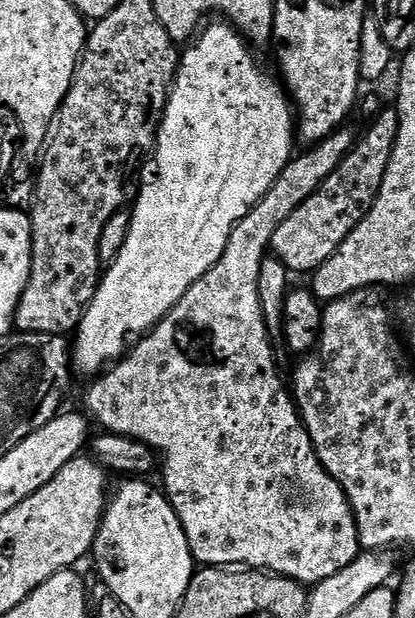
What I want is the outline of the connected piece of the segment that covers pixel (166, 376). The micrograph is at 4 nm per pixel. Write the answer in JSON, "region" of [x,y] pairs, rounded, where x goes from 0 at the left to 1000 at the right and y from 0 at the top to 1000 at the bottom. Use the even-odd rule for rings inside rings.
{"region":[[[817,207],[805,215],[793,217],[778,230],[749,235],[737,244],[711,248],[699,264],[665,285],[655,304],[627,317],[627,324],[559,369],[549,382],[549,395],[540,395],[540,408],[530,421],[520,421],[516,432],[501,439],[405,506],[390,515],[388,521],[359,536],[349,544],[330,549],[311,561],[308,571],[287,579],[253,602],[234,607],[227,618],[207,631],[207,660],[205,668],[219,678],[224,675],[239,683],[248,697],[284,702],[289,707],[323,709],[328,714],[345,715],[386,738],[386,769],[390,767],[388,785],[395,788],[400,804],[410,807],[410,816],[431,837],[434,848],[451,864],[458,892],[467,901],[470,911],[484,913],[496,919],[600,919],[605,922],[627,922],[653,929],[672,929],[677,935],[701,935],[706,942],[725,942],[740,950],[752,951],[766,942],[790,939],[790,932],[810,932],[819,919],[839,919],[848,906],[858,906],[867,895],[863,882],[863,850],[853,840],[848,822],[834,807],[834,798],[810,783],[810,777],[771,751],[771,744],[757,730],[752,712],[742,706],[737,691],[728,688],[728,678],[720,672],[716,655],[696,629],[680,631],[680,612],[670,607],[670,589],[660,583],[660,563],[651,557],[655,544],[641,532],[636,508],[627,505],[627,476],[617,466],[622,448],[627,448],[627,427],[646,416],[651,405],[651,390],[665,379],[665,369],[742,324],[810,278],[810,272],[839,252],[843,244],[858,235],[858,217],[836,207]]]}

